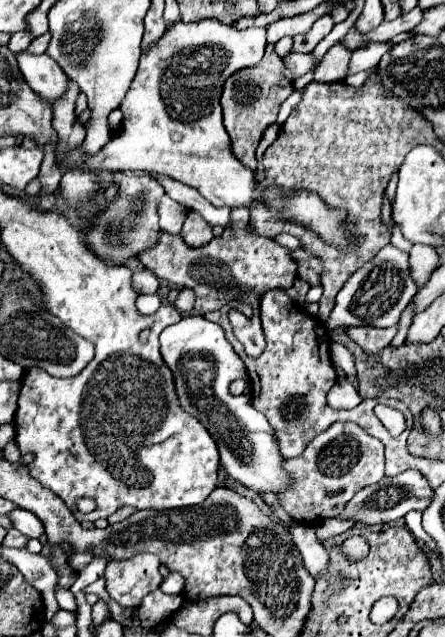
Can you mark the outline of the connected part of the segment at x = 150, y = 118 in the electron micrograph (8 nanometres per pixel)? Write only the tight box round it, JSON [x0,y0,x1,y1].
[63,18,353,250]

